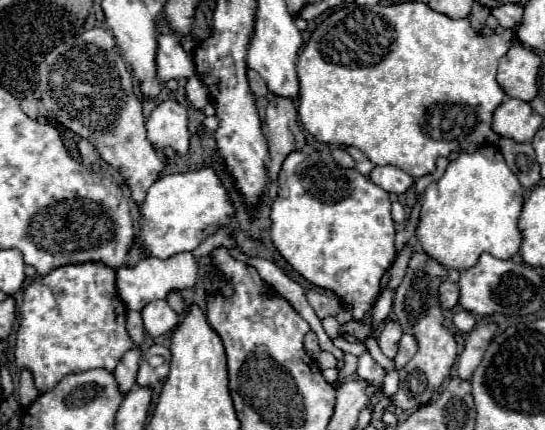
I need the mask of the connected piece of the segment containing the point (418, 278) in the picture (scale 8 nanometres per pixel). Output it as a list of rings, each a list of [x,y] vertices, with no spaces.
[[[418,251],[410,259],[406,275],[404,275],[402,283],[398,285],[396,295],[394,295],[392,317],[402,325],[404,333],[418,337],[416,355],[404,365],[404,369],[400,369],[398,391],[390,399],[386,399],[388,405],[400,407],[404,411],[412,411],[412,409],[426,405],[434,397],[436,389],[442,387],[444,379],[450,375],[452,365],[456,363],[456,357],[458,357],[456,339],[444,327],[444,317],[440,313],[440,303],[438,303],[438,293],[436,293],[436,285],[440,281],[444,281],[444,273],[446,273],[446,269],[438,261],[434,261],[426,253]]]

